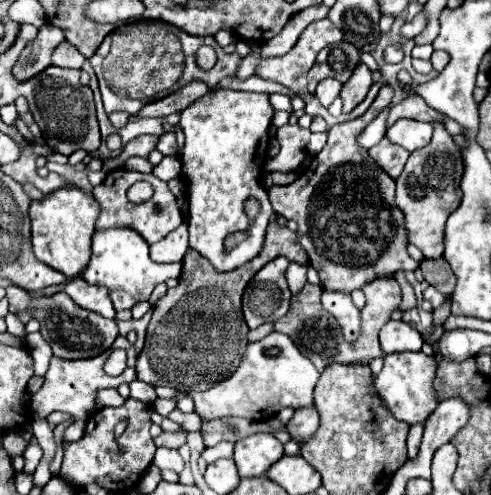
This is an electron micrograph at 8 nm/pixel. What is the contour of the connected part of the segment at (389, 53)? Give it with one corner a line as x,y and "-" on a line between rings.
393,44
384,49
384,59
388,63
400,63
404,59
404,53
400,45

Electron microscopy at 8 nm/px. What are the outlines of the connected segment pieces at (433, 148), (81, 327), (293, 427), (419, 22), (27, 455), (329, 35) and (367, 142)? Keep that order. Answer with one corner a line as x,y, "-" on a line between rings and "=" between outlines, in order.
434,121
432,125
432,141
426,147
410,153
402,175
396,179
396,205
400,211
404,211
408,241
422,251
424,259
438,259
444,253
444,227
448,215
460,205
460,179
464,173
460,147
454,143
442,121
=
10,285
6,289
6,299
10,301
10,313
22,313
22,311
32,311
32,317
40,321
40,335
48,341
56,357
62,359
86,359
86,357
96,357
110,349
114,339
118,337
118,325
114,319
106,319
94,311
86,311
78,307
66,293
54,293
52,297
40,295
40,297
30,297
28,291
=
312,405
312,407
300,407
300,409
296,409
294,417
290,419
290,423
286,427
288,427
288,433
292,435
294,441
304,443
318,429
318,411
316,411
316,407
=
418,13
412,21
408,21
408,23
402,25
400,35
402,35
404,39
414,39
418,33
422,33
424,27
426,27
426,17
424,17
424,13
=
36,443
28,445
28,447
26,447
26,451
24,451
24,461
26,461
26,463
24,463
22,473
32,475
32,473
36,471
36,467
38,467
40,459
42,459
42,449
40,449
40,445
36,445
=
320,19
320,21
314,21
312,25
308,25
308,29
300,35
298,43
294,45
294,49
284,55
284,57
274,57
274,59
262,59
260,65
256,67
256,75
262,77
262,79
268,79
268,81
276,81
292,91
298,91
298,93
304,93
304,101
312,99
310,93
306,93
306,73
310,71
312,63
316,61
316,55
320,49
324,49
326,45
336,45
342,41
342,33
328,21
328,19
=
386,107
360,135
358,135
358,145
360,147
364,147
364,149
370,149
370,147
374,147
384,135
386,135
386,117
388,117
388,113
390,113
390,107

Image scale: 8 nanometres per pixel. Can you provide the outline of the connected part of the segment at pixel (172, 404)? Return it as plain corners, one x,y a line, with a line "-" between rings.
157,398
154,401
154,409
161,416
166,417
168,414
176,408
176,400
173,398

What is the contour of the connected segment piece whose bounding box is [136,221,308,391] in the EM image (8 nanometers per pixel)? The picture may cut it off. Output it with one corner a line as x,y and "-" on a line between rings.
270,221
264,247
256,255
256,259
230,273
216,271
212,263
208,263
208,259
190,249
184,257
178,287
168,289
166,295
154,305
146,345
136,363
138,379
150,385
166,385
178,391
200,391
228,379
228,375
236,371
248,345
248,327
242,317
244,287
266,263
276,257
286,257
288,261
296,263
308,263
304,249
296,241
298,237
294,231
278,225
276,221

